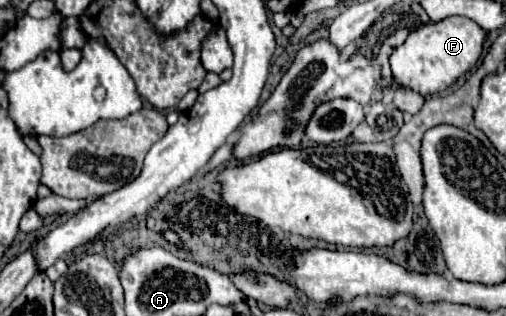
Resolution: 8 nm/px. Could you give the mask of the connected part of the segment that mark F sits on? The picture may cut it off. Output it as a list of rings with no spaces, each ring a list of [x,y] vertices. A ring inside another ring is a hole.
[[[448,17],[438,23],[422,25],[414,29],[408,35],[408,39],[392,51],[390,55],[392,85],[410,87],[418,91],[422,97],[430,97],[432,93],[444,91],[460,75],[464,75],[478,63],[484,39],[486,39],[484,29],[478,23],[470,21],[468,17]]]

